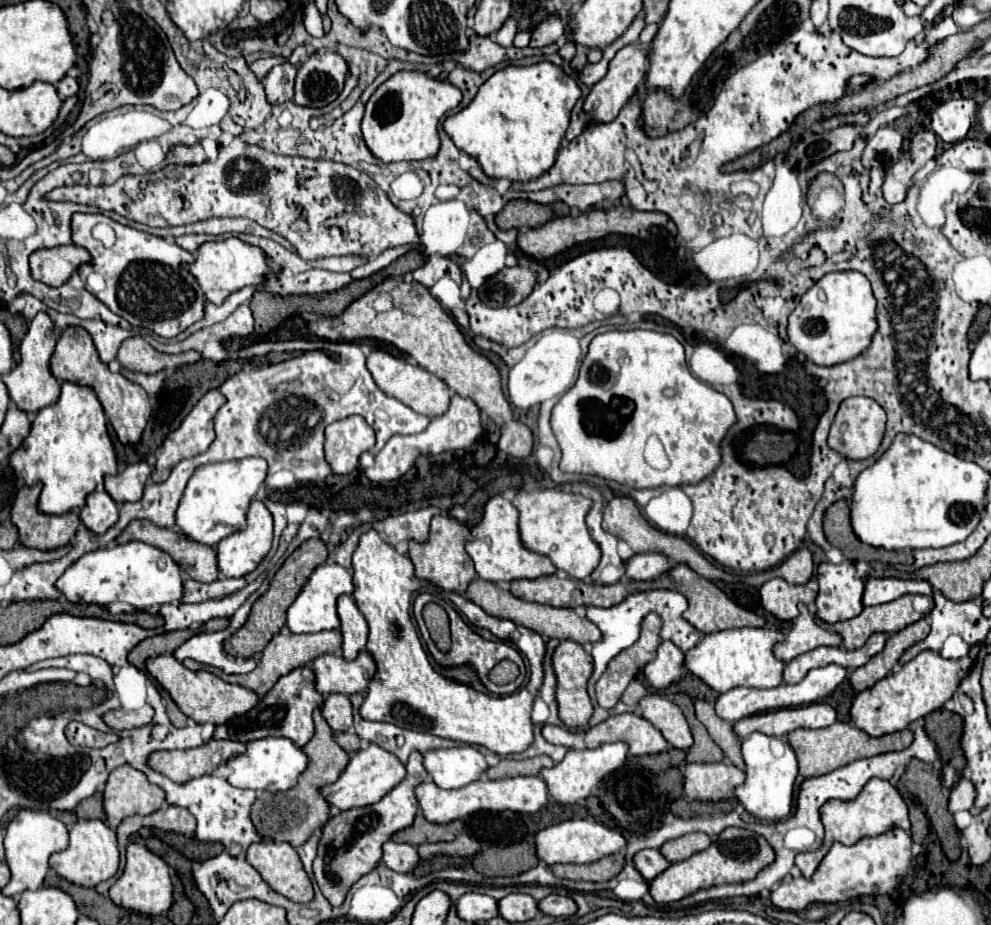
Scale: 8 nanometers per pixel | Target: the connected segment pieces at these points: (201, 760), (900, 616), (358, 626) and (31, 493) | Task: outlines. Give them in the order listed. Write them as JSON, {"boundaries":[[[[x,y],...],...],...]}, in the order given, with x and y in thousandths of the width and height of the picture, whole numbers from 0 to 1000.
{"boundaries":[[[[217,801],[185,812],[160,812],[150,818],[152,831],[164,836],[179,849],[189,846],[197,840],[211,838],[223,825],[247,814],[247,803],[241,801]]],[[[911,643],[899,652],[873,656],[869,665],[863,669],[837,676],[837,682],[843,682],[851,689],[853,702],[867,702],[871,695],[885,682],[903,684],[913,680],[915,676],[927,671],[931,665],[921,661],[921,643]]],[[[344,643],[344,648],[340,650],[340,663],[344,669],[346,684],[346,710],[354,715],[370,697],[370,671],[352,643]]],[[[41,524],[35,526],[23,526],[11,548],[11,565],[17,570],[19,574],[19,587],[23,591],[33,591],[39,596],[51,596],[51,594],[60,594],[66,591],[72,581],[76,578],[78,570],[80,570],[80,557],[78,555],[66,555],[66,557],[43,557],[37,552],[37,539],[41,533]]]]}

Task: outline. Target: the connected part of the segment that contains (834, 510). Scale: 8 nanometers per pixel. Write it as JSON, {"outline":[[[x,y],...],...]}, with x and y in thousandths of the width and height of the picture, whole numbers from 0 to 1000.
{"outline":[[[853,539],[841,544],[837,552],[832,552],[830,561],[830,572],[835,585],[845,591],[857,606],[867,609],[867,606],[893,606],[893,609],[921,609],[919,596],[893,596],[885,591],[877,591],[865,583],[865,578],[859,572],[857,563],[857,546]]]}

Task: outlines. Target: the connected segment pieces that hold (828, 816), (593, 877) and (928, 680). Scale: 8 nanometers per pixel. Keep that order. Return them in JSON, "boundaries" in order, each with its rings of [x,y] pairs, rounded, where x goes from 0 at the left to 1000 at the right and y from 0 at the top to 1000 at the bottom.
{"boundaries":[[[[879,842],[873,849],[873,855],[869,855],[869,859],[857,868],[849,868],[845,864],[841,864],[841,868],[832,868],[832,872],[828,872],[828,885],[832,892],[832,909],[824,920],[814,920],[814,922],[806,922],[802,926],[802,935],[806,937],[806,942],[810,944],[812,950],[818,950],[820,944],[824,942],[826,933],[830,931],[830,926],[835,924],[837,916],[845,909],[849,909],[851,914],[863,914],[867,907],[871,905],[885,905],[893,898],[899,898],[901,894],[909,894],[913,898],[917,898],[919,890],[917,890],[917,877],[915,870],[907,857],[907,853],[903,849],[899,849],[893,842]]],[[[629,922],[613,924],[602,933],[592,935],[558,935],[556,942],[566,950],[586,950],[586,952],[615,952],[627,944],[631,935]]],[[[931,704],[921,715],[911,719],[907,728],[899,728],[893,734],[885,736],[881,743],[869,747],[861,758],[859,777],[867,788],[871,788],[879,797],[911,790],[921,779],[933,775],[943,766],[950,766],[952,760],[962,754],[970,734],[978,728],[982,719],[983,717],[981,720],[972,719],[972,710],[962,715],[952,712],[943,704]]]]}

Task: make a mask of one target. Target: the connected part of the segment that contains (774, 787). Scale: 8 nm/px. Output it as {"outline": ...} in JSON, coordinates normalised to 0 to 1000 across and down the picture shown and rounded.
{"outline":[[[758,792],[750,805],[750,821],[752,821],[752,836],[754,842],[750,851],[742,853],[744,864],[750,868],[750,872],[762,881],[764,885],[772,888],[788,888],[796,883],[800,872],[800,855],[802,855],[802,842],[804,842],[804,818],[794,799],[776,797],[770,792]]]}

